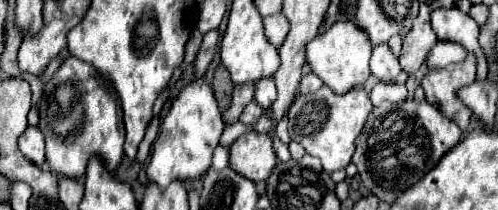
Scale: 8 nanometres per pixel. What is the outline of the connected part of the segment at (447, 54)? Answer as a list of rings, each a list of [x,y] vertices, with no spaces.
[[[437,40],[427,56],[427,68],[445,68],[449,64],[461,62],[467,58],[467,48],[463,48],[461,44],[455,42],[447,42],[447,40]]]

